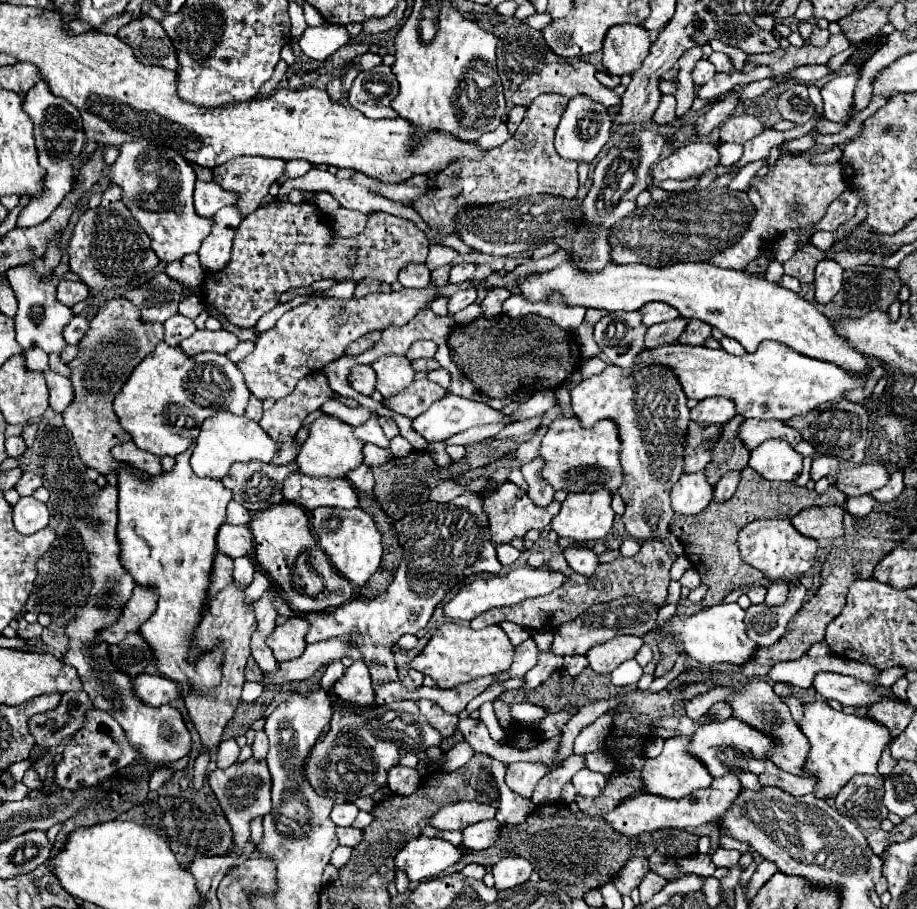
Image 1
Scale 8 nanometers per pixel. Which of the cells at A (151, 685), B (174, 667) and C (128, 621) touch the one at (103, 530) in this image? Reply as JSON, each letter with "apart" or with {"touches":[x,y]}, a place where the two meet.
{"A":{"touches":[144,701]},"B":{"touches":[119,541]},"C":{"touches":[116,620]}}

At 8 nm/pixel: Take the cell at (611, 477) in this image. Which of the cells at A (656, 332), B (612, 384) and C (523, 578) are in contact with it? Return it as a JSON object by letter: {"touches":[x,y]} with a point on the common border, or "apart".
{"A":"apart","B":{"touches":[618,439]},"C":"apart"}

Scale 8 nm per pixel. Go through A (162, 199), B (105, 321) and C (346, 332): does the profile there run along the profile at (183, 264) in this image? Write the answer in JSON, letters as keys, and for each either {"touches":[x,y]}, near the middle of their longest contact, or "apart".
{"A":{"touches":[182,256]},"B":"apart","C":"apart"}

